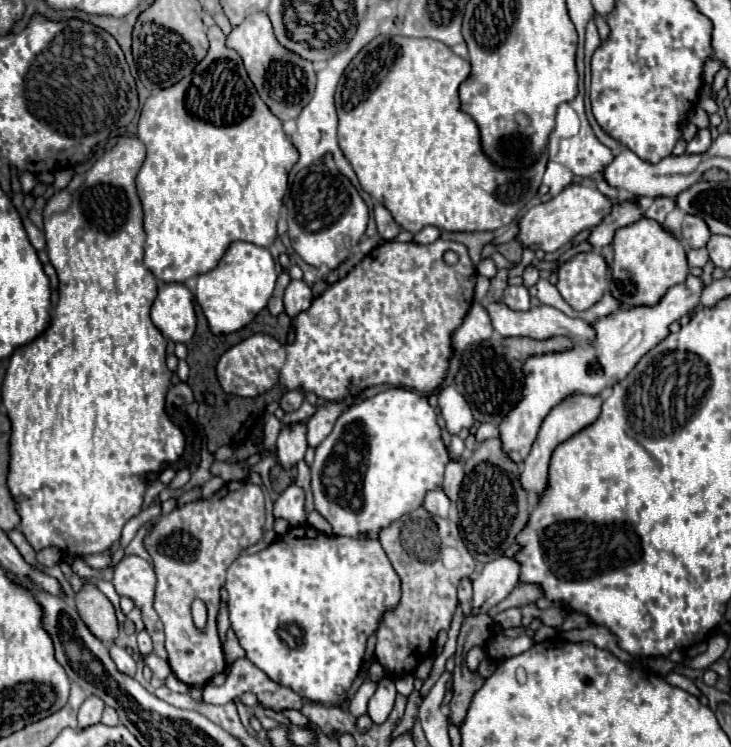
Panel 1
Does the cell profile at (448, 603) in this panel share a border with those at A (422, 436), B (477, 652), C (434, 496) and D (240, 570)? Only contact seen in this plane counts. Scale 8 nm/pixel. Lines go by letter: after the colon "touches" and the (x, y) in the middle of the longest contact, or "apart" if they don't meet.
A: touches (398, 519)
B: apart
C: touches (433, 514)
D: touches (399, 579)

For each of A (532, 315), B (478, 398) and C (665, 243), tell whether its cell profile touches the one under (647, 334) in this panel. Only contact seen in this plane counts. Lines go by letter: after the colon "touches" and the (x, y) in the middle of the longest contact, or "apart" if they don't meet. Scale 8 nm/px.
A: touches (590, 339)
B: touches (523, 375)
C: touches (659, 298)

